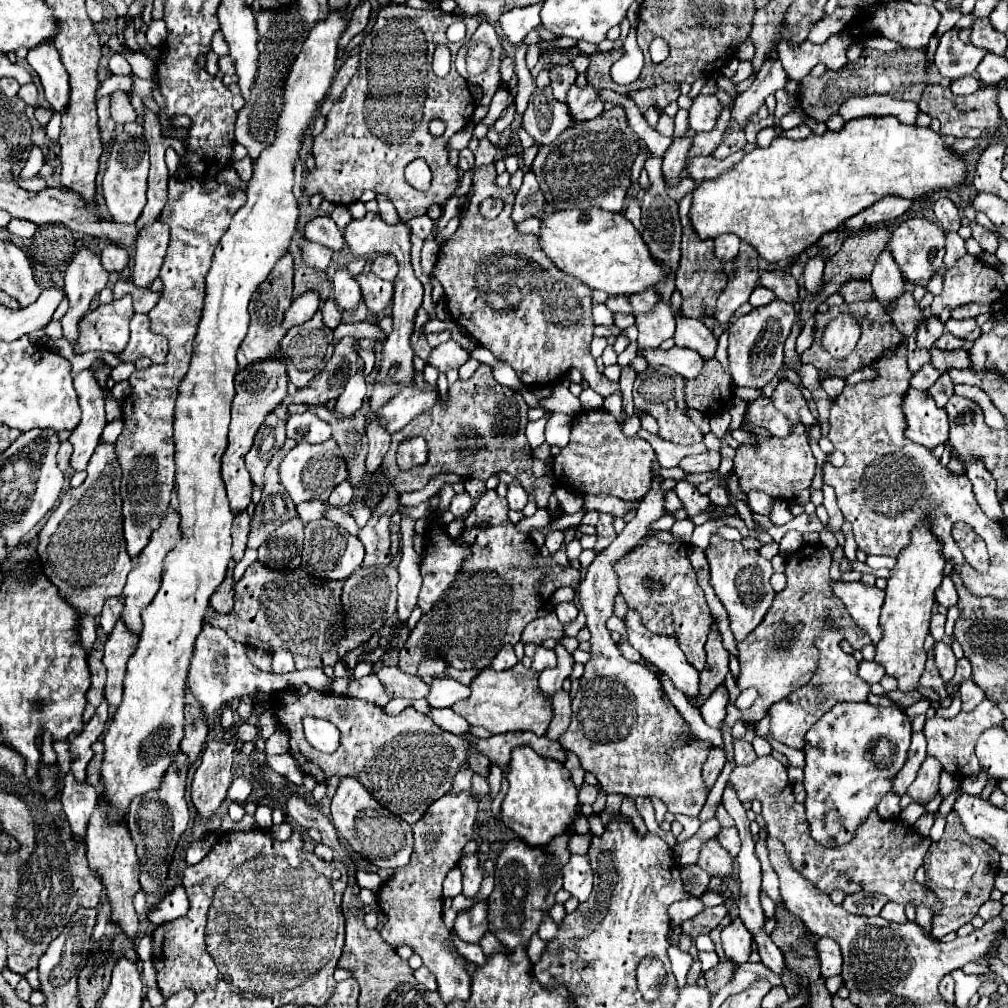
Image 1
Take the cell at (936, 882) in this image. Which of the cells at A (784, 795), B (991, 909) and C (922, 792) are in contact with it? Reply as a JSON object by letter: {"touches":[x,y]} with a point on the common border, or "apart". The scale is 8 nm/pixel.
{"A":{"touches":[937,896]},"B":{"touches":[982,904]},"C":"apart"}

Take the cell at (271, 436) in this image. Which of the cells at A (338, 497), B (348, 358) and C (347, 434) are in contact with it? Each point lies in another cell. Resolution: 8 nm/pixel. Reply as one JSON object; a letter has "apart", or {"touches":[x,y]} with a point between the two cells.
{"A":"apart","B":{"touches":[278,417]},"C":"apart"}

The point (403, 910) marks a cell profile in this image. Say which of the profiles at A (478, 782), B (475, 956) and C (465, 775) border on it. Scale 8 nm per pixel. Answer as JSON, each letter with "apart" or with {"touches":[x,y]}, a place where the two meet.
{"A":{"touches":[474,794]},"B":{"touches":[456,950]},"C":{"touches":[460,790]}}

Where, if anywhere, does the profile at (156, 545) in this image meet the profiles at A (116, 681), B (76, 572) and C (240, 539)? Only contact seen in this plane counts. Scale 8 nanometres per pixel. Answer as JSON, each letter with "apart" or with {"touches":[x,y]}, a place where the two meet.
{"A":{"touches":[128,628]},"B":{"touches":[127,577]},"C":"apart"}

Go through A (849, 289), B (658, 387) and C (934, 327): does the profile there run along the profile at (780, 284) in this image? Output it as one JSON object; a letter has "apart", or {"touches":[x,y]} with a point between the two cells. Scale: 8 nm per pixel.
{"A":"apart","B":"apart","C":"apart"}

